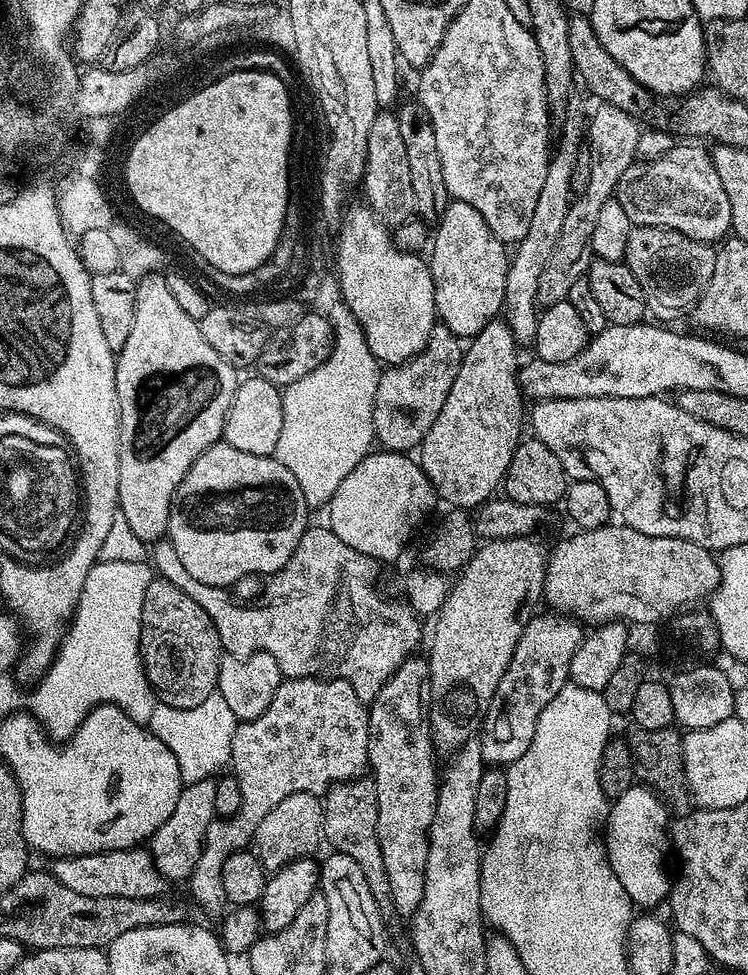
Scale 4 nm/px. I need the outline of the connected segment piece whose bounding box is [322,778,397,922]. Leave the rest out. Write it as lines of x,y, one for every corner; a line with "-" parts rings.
371,778
345,780
328,789
322,800
324,806
324,840
332,843
335,851
354,858
366,877
366,886
374,894
374,902
380,911
380,917
386,922
397,919
394,898
390,898
390,881
386,878
386,866
382,866
382,846
378,846
378,798
376,782

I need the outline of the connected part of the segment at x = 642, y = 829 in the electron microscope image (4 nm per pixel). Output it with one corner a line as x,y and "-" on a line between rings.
634,786
611,801
608,819
602,829
608,861
622,882
622,890
640,910
652,910
655,904
669,899
673,877
668,877
670,860
670,817
665,801
647,786

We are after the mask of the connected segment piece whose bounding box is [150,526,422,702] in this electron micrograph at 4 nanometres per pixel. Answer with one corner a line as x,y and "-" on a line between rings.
309,526
304,529
302,538
298,542
290,562
286,562
286,566
282,566
282,570
265,583
268,585
265,586
264,593
260,596
260,604
239,604
238,601
232,600
231,591
228,588
215,588
214,586
206,586
206,582
198,582
198,578
194,578
186,570
186,565
183,564
182,558
178,558
178,550
174,550
172,541
167,538
156,541
150,552
150,560
154,565
155,571
163,579
174,582
174,586
178,586
178,590
186,590
186,594
190,594
190,598
194,598
194,602
198,602
198,606
202,606
202,610
206,610
206,614
210,614
210,622
214,622
214,626
218,630
220,647
227,655
249,656
255,652
270,654
270,658
274,658
274,662
278,662
281,674
289,680
310,678
311,676
319,676
329,680
345,680
350,682
350,686
354,686
354,694
358,694
360,700
370,702
380,693
382,686
386,686
386,682
394,674
394,670
398,670
398,666
402,666
402,662
413,655
417,651
416,647
420,644
421,617
413,612
407,603
400,602
400,604
395,604
392,600
383,600
380,597
379,590
372,585
372,575
375,574
376,568
378,568
377,561
371,560
366,554
358,554
358,550
354,550
351,546
346,546
346,542
342,542
342,538
338,538
338,534
334,534
331,528
327,526
321,526
321,528

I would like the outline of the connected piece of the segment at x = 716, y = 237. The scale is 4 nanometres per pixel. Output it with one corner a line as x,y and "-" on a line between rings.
680,142
675,148
670,150
670,154
662,154
662,158
654,158
653,160
640,160
637,163
631,164
622,174
622,178
616,184
614,198
622,206
622,210
626,210
626,218
630,218
633,225
639,226
654,226
655,228
673,228
682,234
686,234
695,240
705,242
720,242
729,235
732,223
730,222
730,198
726,198
726,189
722,186
721,179
718,178
718,170
714,170
714,162
712,161
711,151
706,147
699,148
699,143
696,142

